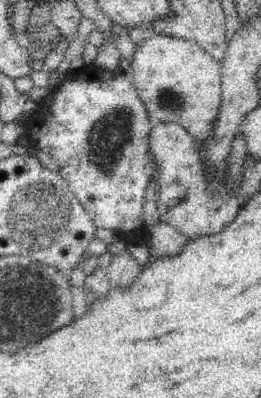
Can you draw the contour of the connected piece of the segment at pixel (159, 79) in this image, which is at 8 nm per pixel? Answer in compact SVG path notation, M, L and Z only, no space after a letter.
M151 33L141 46L135 46L135 55L128 66L128 71L142 104L145 104L150 120L155 124L161 122L180 124L192 137L200 141L213 136L213 124L222 102L222 62L210 56L194 41Z

